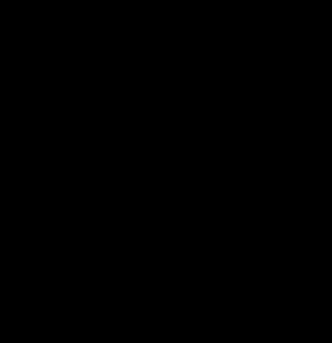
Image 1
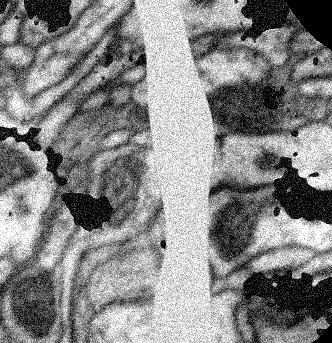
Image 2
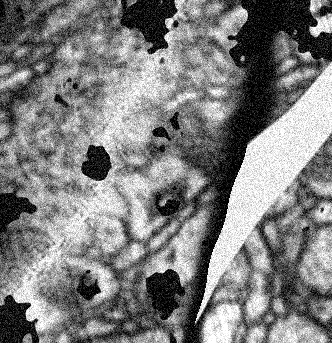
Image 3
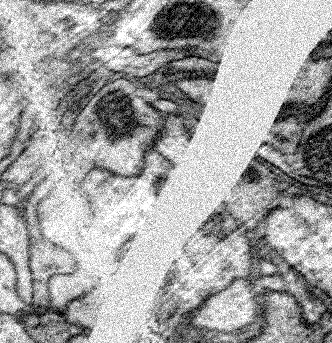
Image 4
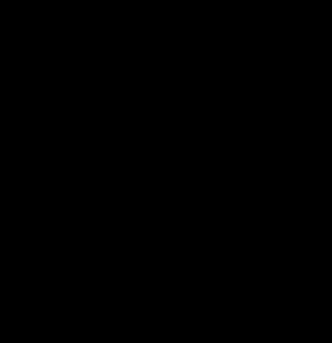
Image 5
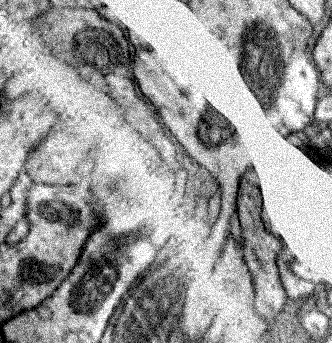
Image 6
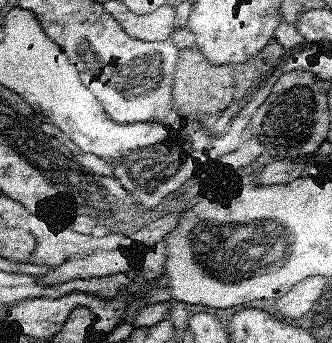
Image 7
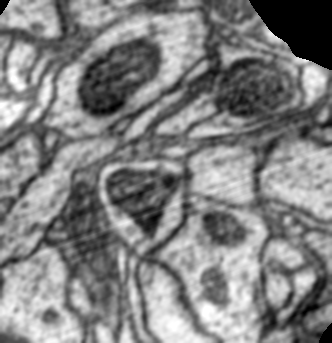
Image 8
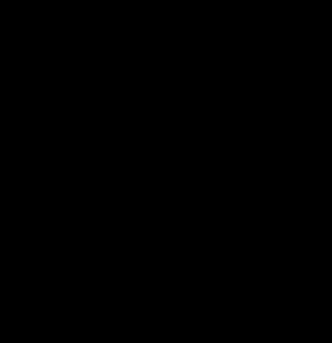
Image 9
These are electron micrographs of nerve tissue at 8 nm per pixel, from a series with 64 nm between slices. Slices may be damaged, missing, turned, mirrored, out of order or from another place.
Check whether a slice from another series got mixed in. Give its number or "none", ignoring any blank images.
3

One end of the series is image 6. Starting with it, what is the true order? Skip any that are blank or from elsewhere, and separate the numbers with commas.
6, 2, 7, 8, 4

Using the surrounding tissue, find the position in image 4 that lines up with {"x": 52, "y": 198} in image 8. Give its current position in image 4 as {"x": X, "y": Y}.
{"x": 55, "y": 77}

